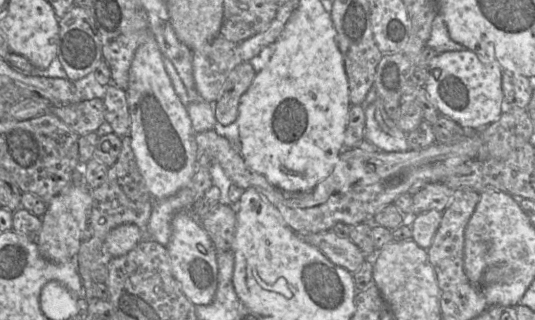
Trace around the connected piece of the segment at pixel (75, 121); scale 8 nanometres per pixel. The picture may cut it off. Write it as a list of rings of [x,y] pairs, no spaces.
[[[100,98],[82,100],[65,106],[51,106],[49,112],[61,119],[79,136],[96,132],[105,121],[105,105]]]

